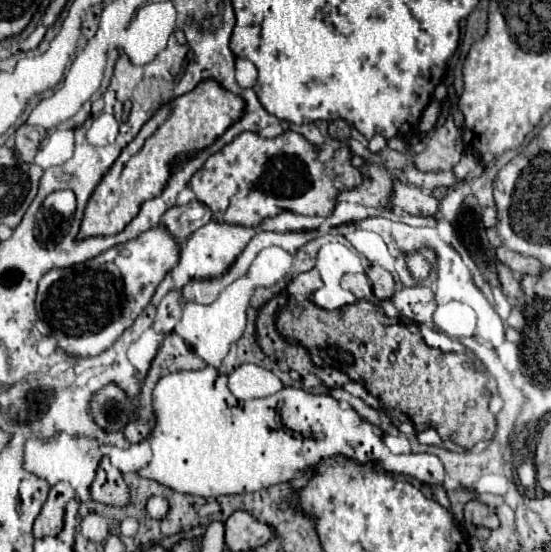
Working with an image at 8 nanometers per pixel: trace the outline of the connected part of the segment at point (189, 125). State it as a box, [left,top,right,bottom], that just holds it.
[78,80,244,240]

